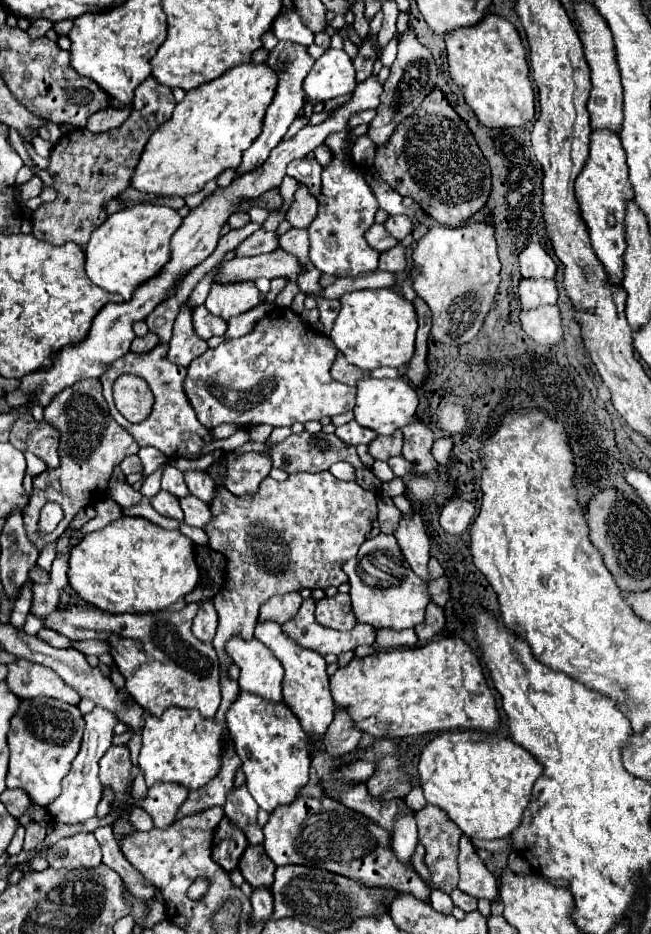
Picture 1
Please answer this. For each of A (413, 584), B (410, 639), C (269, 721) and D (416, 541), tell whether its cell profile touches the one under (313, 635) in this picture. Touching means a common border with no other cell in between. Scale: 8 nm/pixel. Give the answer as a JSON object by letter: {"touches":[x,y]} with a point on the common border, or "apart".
{"A":{"touches":[367,624]},"B":{"touches":[374,636]},"C":"apart","D":"apart"}

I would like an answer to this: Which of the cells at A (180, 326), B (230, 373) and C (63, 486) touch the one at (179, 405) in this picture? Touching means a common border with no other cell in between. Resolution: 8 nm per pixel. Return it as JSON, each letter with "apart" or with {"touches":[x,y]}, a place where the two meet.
{"A":{"touches":[170,360]},"B":{"touches":[190,403]},"C":{"touches":[113,417]}}

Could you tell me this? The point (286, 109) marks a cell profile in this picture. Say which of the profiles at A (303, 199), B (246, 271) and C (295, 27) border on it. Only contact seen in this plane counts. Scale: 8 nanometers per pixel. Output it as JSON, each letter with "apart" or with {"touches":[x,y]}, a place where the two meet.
{"A":"apart","B":"apart","C":{"touches":[293,42]}}

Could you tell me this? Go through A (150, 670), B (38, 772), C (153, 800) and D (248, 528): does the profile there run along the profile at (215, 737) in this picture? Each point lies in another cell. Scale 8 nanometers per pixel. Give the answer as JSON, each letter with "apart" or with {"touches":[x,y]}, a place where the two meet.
{"A":{"touches":[181,707]},"B":"apart","C":{"touches":[171,781]},"D":{"touches":[219,722]}}

